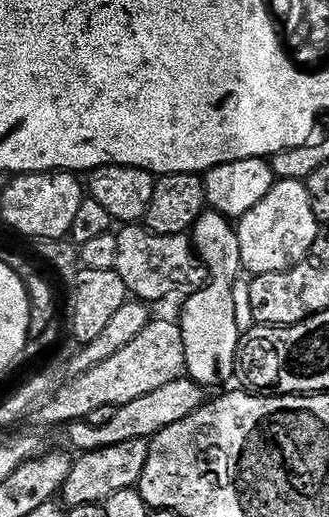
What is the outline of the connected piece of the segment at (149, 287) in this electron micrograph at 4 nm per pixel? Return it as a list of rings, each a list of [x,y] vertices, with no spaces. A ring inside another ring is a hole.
[[[139,224],[120,227],[117,232],[117,262],[115,272],[121,274],[128,293],[144,302],[163,300],[174,292],[190,294],[207,283],[207,269],[199,263],[190,235],[158,236]]]

